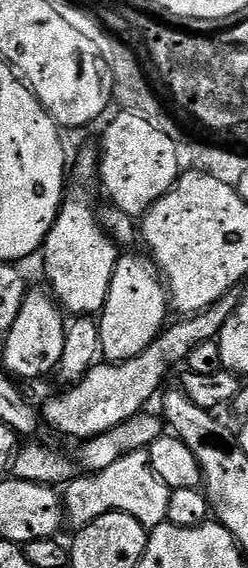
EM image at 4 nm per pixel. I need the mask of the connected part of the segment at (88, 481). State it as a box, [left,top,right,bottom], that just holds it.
[62,451,173,529]

